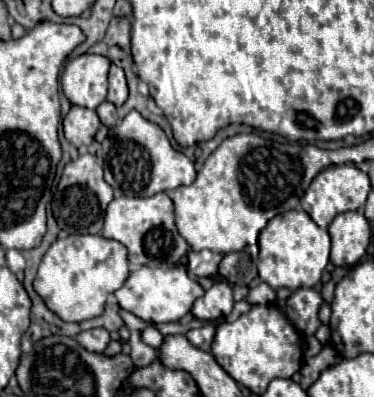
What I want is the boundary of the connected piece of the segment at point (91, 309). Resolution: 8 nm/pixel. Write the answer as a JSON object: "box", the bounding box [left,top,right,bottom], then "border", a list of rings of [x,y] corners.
{"box":[33,235,127,323],"border":[[[69,235],[65,239],[57,239],[47,249],[43,261],[39,263],[33,287],[45,299],[45,305],[51,311],[57,311],[61,319],[77,323],[99,317],[107,295],[115,293],[115,289],[121,287],[127,277],[127,249],[121,243],[101,235]]]}

